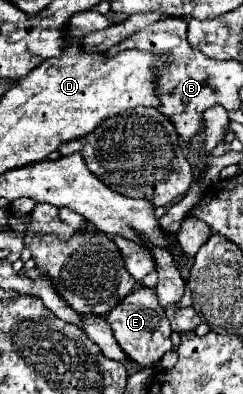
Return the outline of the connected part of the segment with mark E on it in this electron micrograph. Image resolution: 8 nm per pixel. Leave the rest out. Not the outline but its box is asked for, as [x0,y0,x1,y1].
[106,288,172,368]

